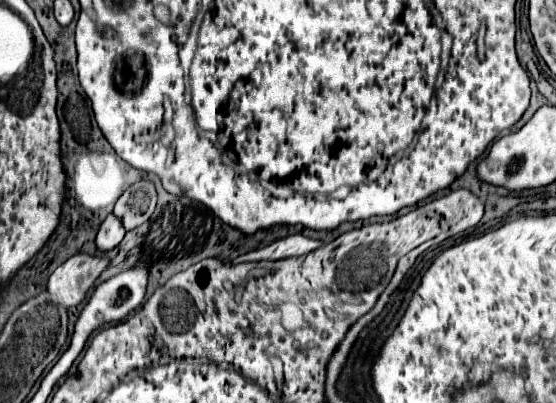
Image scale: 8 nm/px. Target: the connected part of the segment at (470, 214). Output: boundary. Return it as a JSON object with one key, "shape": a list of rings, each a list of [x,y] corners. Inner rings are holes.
{"shape":[[[454,190],[438,202],[432,202],[432,206],[432,210],[440,212],[448,220],[448,236],[460,234],[476,226],[484,214],[484,210],[478,210],[478,196],[468,190]]]}

